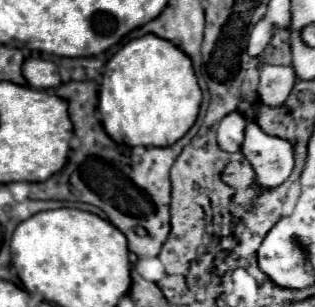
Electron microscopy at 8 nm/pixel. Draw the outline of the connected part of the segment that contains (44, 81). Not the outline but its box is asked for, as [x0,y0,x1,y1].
[23,58,61,88]

